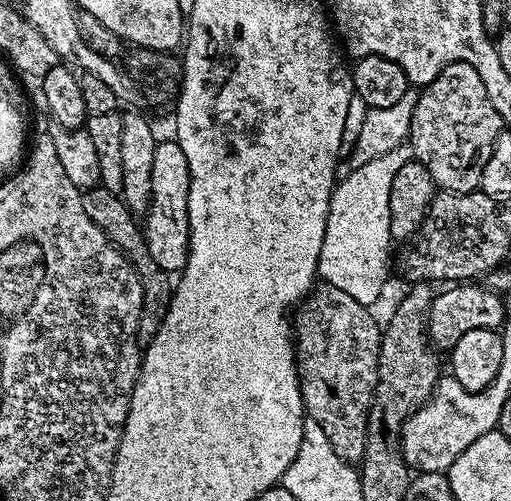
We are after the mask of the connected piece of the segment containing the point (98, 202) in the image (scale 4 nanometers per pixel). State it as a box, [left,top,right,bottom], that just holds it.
[82,185,173,349]

